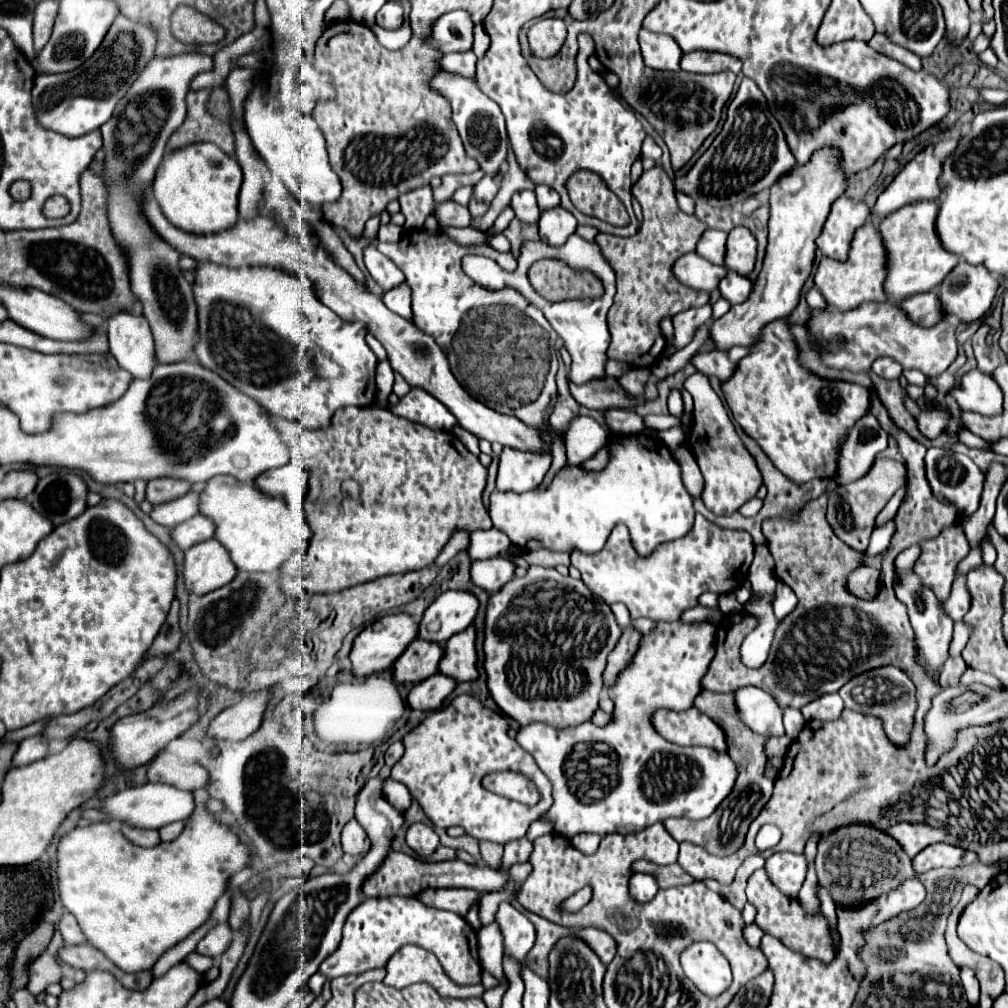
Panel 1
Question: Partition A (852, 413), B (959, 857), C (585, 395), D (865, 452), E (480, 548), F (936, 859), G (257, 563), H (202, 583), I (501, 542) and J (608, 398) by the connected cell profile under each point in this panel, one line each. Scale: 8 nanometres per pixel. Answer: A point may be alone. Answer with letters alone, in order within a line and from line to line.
A
B F
C J
D
E I
G
H

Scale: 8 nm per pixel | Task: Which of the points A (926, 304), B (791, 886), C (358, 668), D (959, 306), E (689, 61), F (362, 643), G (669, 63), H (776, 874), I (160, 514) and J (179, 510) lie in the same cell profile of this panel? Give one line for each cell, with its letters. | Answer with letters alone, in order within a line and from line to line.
A
B H
C F
D
E
G
I J

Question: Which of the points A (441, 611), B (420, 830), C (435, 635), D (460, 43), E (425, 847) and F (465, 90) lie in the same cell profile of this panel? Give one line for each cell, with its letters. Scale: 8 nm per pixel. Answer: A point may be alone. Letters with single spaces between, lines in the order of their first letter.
A C
B E
D
F

